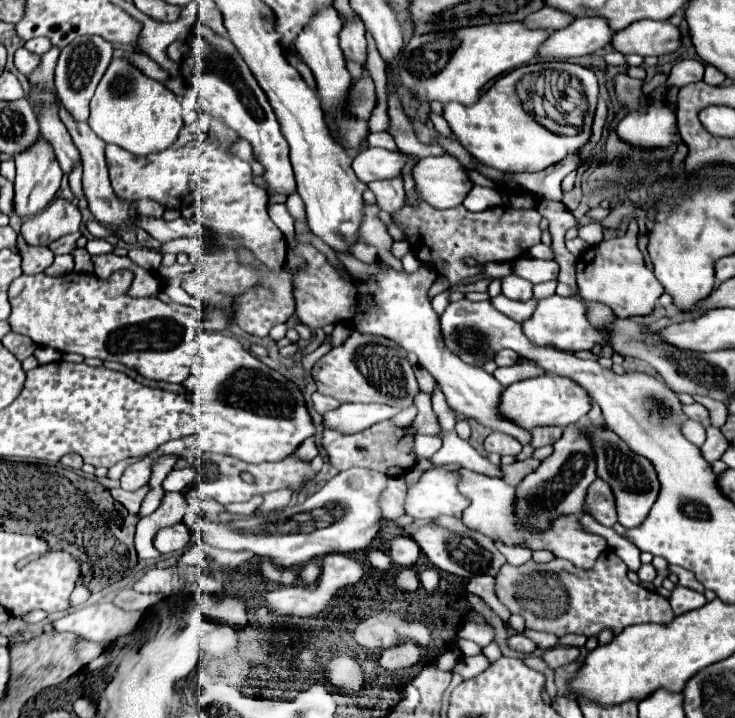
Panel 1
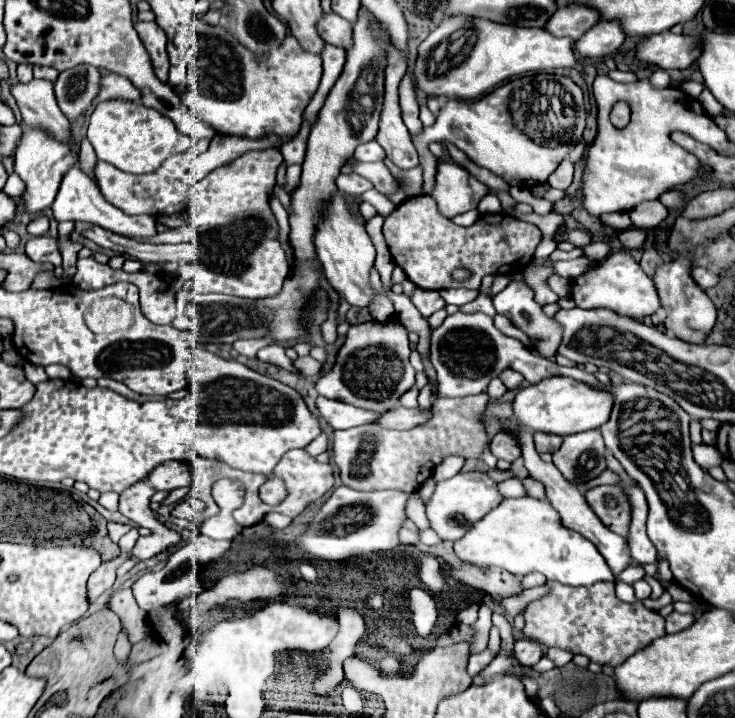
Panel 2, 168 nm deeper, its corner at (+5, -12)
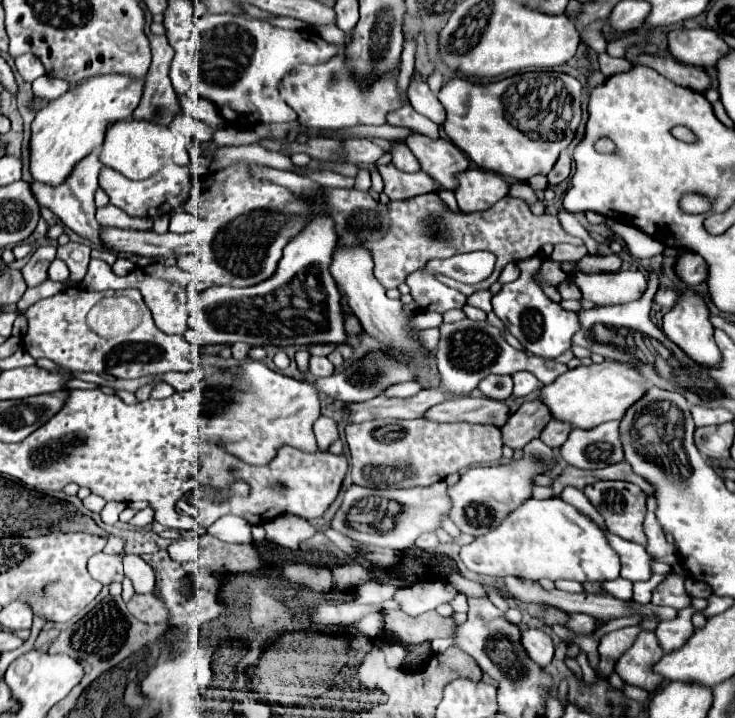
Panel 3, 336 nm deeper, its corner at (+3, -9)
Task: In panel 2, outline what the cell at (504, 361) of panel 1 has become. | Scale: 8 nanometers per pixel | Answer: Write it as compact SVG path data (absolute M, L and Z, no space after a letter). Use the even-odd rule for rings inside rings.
M505 370L505 372L501 372L499 378L507 386L507 390L517 390L525 382L525 378L519 372L515 372L515 370Z

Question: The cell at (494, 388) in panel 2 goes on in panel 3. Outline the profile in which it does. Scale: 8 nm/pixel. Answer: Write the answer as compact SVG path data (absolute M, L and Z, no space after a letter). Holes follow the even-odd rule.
M489 375L481 381L479 385L481 393L489 399L497 399L497 401L505 401L511 395L513 389L513 381L509 375Z

